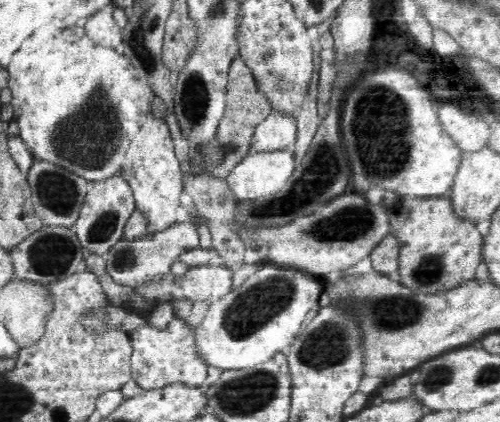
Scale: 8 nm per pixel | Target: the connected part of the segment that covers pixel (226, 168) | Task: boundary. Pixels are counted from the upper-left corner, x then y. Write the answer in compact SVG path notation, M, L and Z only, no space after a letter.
M241 58L231 63L226 99L225 112L219 122L216 135L204 145L199 145L199 148L190 148L189 168L183 171L185 184L191 178L203 174L212 176L213 179L225 179L249 155L255 129L273 111L273 105L261 91L254 72Z

